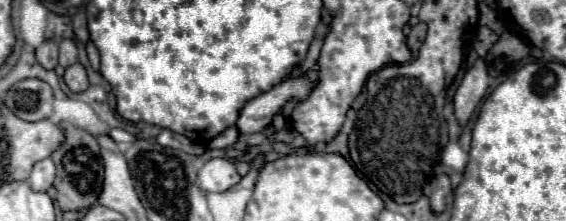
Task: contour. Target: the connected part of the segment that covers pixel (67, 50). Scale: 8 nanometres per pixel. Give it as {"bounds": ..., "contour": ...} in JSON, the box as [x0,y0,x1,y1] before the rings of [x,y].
{"bounds":[59,39,77,67],"contour":[[[63,39],[59,43],[59,65],[61,67],[69,67],[77,61],[77,47],[73,39]]]}

